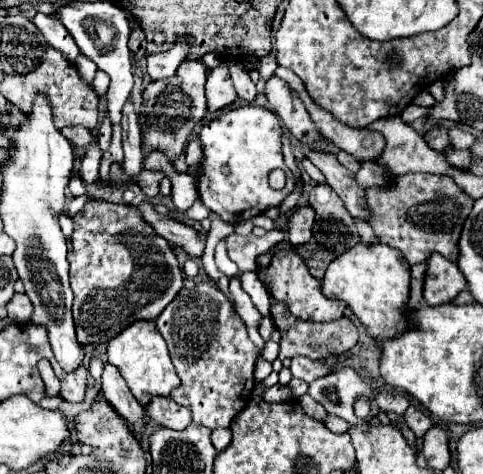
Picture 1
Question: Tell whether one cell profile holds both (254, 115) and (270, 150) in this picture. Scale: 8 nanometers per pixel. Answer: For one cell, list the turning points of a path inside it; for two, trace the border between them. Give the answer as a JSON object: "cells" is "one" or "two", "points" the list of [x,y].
{"cells":"one","points":[[251,135]]}

